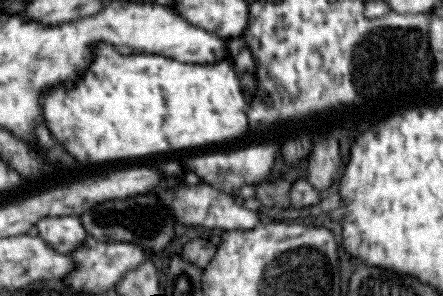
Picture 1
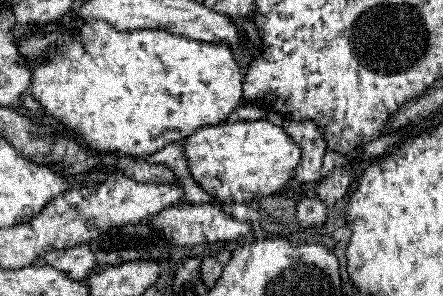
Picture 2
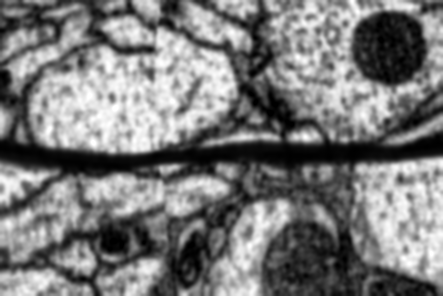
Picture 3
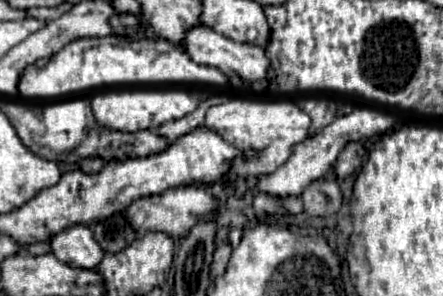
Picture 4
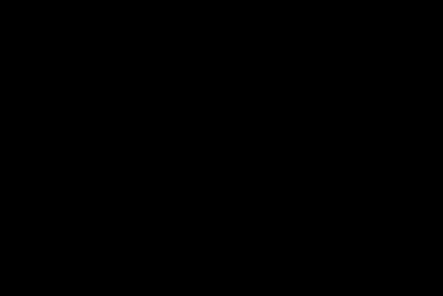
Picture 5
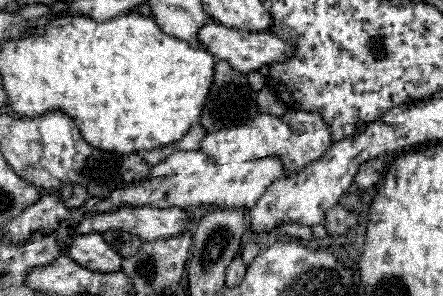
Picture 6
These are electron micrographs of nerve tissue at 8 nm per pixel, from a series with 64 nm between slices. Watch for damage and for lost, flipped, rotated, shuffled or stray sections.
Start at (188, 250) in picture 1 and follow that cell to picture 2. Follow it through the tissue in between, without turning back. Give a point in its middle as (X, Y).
(211, 268)

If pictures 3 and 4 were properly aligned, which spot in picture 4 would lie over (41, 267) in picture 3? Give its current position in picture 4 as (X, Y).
(41, 257)

